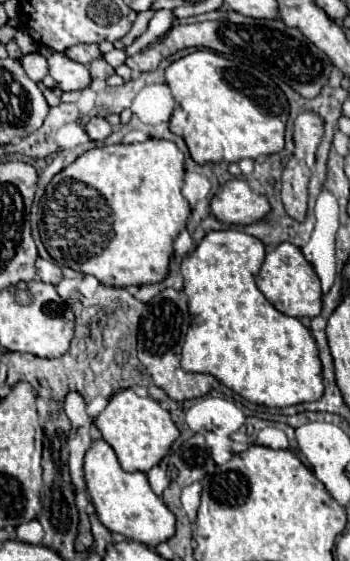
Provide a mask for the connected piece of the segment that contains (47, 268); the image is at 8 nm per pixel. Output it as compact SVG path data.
M39 258L39 260L35 262L35 266L37 266L37 276L39 276L39 280L43 280L43 282L47 282L47 284L53 284L53 286L57 286L57 284L61 282L63 272L61 272L61 268L59 268L57 264Z

